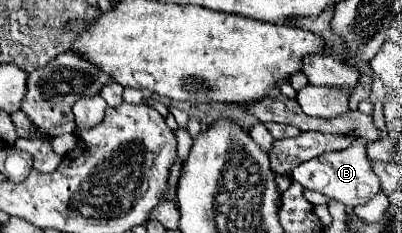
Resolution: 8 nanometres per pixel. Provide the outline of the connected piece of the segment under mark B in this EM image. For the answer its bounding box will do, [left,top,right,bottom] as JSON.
[291,145,381,207]

